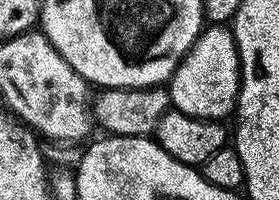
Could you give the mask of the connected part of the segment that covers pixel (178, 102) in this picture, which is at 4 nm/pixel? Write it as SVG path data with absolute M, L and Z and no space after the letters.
M205 20L199 25L199 28L193 31L175 63L164 76L162 87L167 107L173 108L178 114L182 114L198 124L216 126L221 123L219 120L227 121L231 117L232 108L236 105L236 95L240 89L240 59L236 49L234 30L228 20Z

